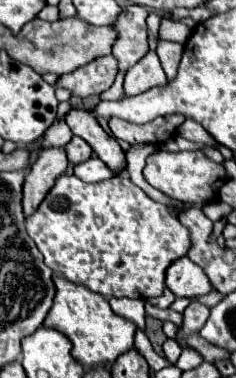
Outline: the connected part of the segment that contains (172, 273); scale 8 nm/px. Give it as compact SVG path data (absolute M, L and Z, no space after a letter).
M180 257L166 269L166 287L176 297L190 299L208 293L212 289L212 283L196 263L192 263L188 257Z

